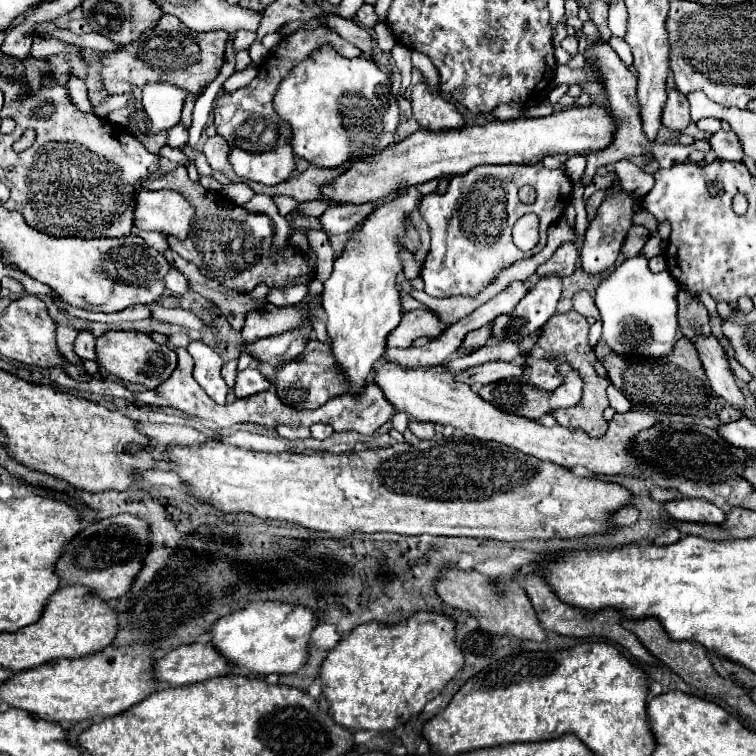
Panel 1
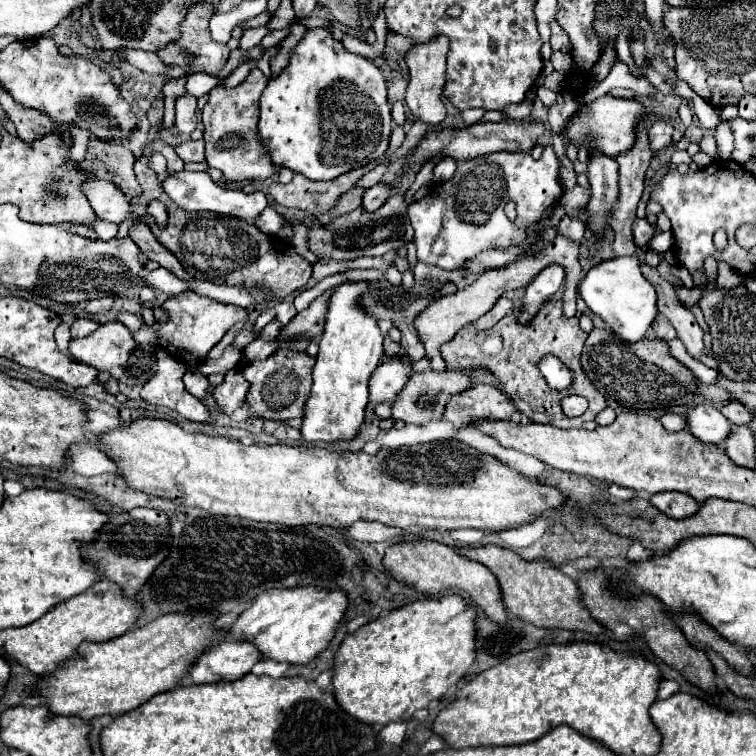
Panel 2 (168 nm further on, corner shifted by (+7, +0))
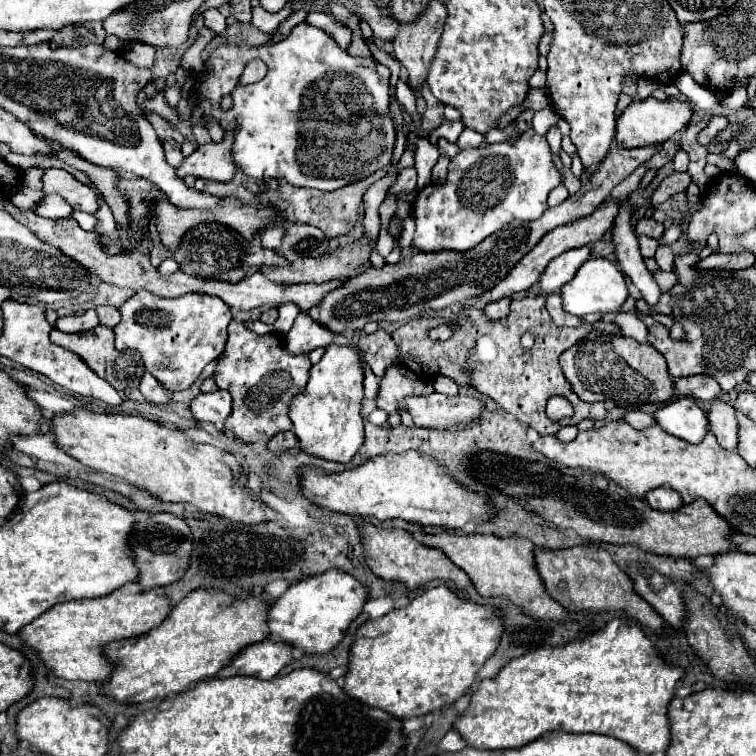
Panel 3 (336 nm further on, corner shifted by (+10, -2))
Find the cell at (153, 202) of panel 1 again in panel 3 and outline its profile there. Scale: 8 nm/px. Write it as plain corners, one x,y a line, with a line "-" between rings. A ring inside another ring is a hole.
58,168
46,170
46,174
44,174
44,194
52,194
52,192
66,198
66,202
72,204
76,210
96,214
98,208
100,208
98,190
78,182
66,170
58,170

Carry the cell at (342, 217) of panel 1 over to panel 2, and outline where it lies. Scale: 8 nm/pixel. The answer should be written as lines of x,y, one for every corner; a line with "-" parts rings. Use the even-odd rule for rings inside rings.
383,182
371,186
371,188
365,192
365,198
363,198
363,210
367,210
367,212
377,210
377,208
391,196
391,190
393,190
393,186
383,184

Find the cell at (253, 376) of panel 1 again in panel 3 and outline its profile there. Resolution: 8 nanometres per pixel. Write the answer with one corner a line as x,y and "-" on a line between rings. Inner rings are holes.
216,390
208,394
198,394
190,404
192,416
198,422
224,424
224,420
232,412
232,396
228,390

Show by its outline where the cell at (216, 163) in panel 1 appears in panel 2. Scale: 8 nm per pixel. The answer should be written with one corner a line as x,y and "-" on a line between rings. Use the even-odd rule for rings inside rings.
187,140
175,148
177,156
183,162
203,162
203,152
205,152
205,142
203,140

